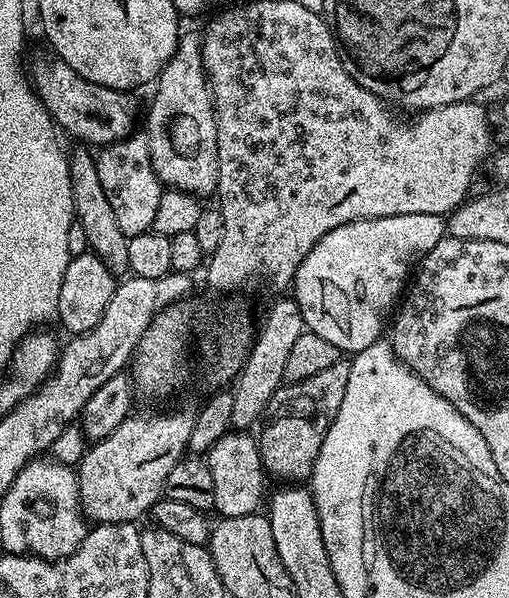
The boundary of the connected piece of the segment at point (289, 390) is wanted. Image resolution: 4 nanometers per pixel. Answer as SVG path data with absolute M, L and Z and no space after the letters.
M340 358L333 366L313 374L313 378L305 378L296 384L284 383L276 390L266 417L267 425L264 426L263 433L258 433L257 436L263 470L268 477L276 476L279 482L303 482L310 477L317 462L317 454L321 454L321 442L325 442L325 434L337 418L337 410L341 410L341 402L345 399L345 386L349 386L349 363Z

